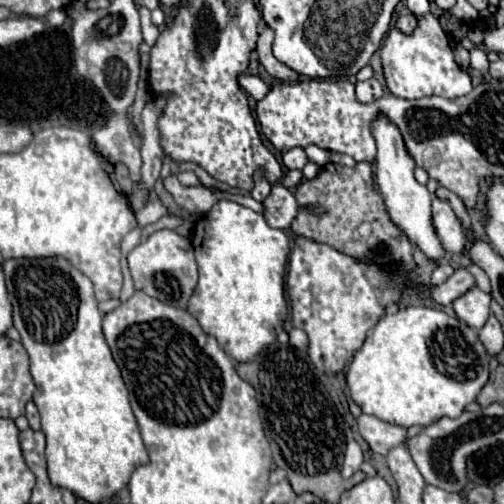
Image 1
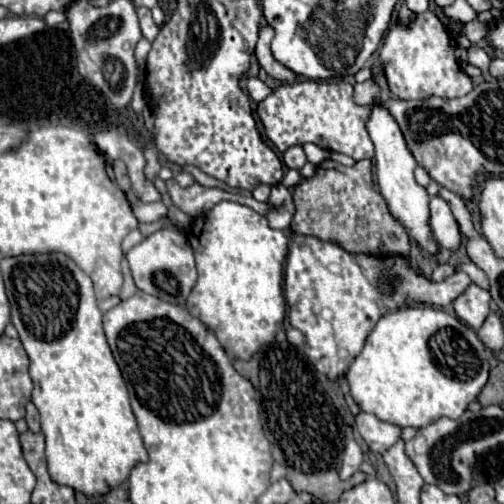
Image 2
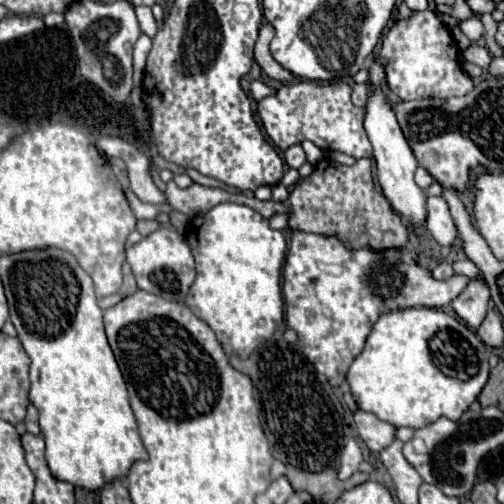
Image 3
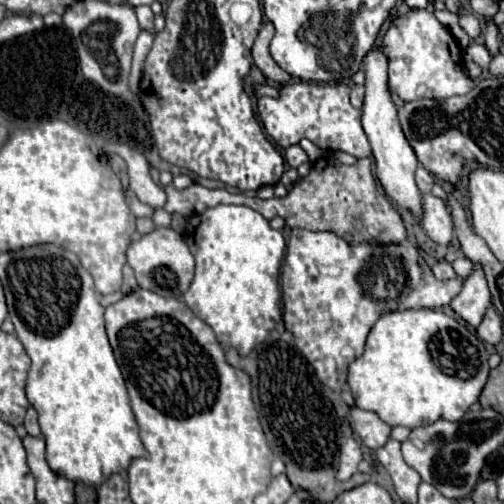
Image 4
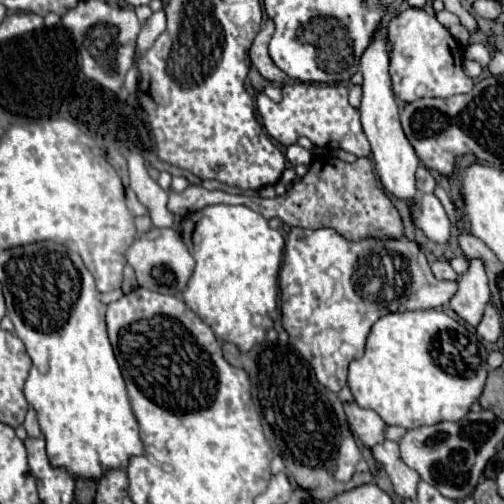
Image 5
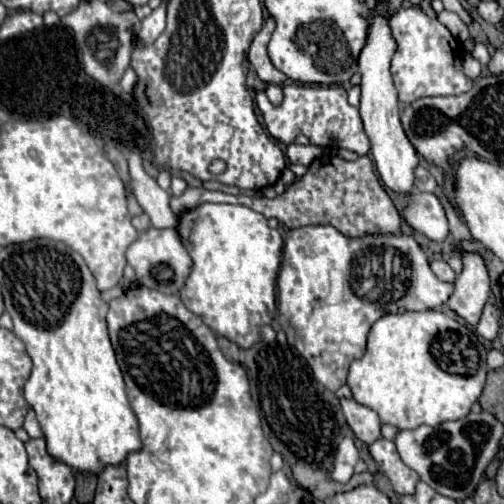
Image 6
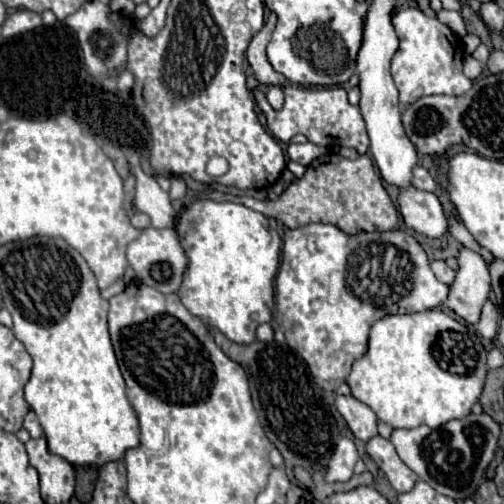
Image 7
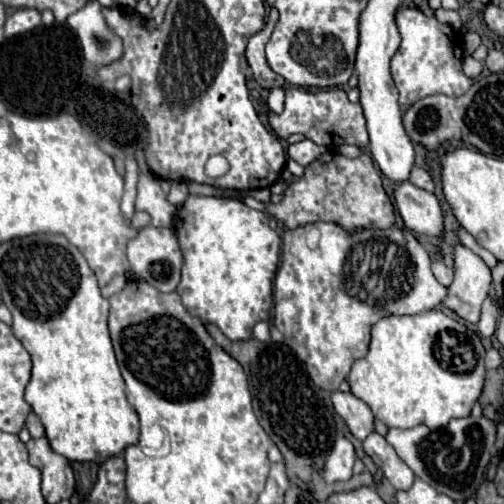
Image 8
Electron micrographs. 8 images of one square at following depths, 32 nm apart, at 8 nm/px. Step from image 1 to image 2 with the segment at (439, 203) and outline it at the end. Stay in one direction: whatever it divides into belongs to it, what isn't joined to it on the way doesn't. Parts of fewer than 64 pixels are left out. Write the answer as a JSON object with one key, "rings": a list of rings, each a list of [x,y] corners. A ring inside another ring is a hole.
{"rings":[[[434,196],[430,200],[430,228],[442,248],[452,252],[460,248],[460,242],[462,242],[460,226],[456,224],[456,218],[448,208],[448,202],[442,200],[440,196]]]}

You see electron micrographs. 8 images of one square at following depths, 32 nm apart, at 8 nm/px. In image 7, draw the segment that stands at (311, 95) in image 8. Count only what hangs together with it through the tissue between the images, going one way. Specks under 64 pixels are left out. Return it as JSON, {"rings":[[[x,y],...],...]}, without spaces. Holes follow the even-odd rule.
{"rings":[[[296,84],[284,86],[284,106],[280,110],[274,110],[264,92],[256,92],[256,104],[266,116],[268,130],[274,138],[282,142],[290,142],[292,136],[304,134],[310,142],[318,146],[328,146],[328,136],[338,144],[346,148],[354,148],[358,154],[366,154],[368,150],[368,134],[364,128],[362,114],[358,112],[358,106],[352,106],[348,102],[346,90],[340,86],[334,88],[302,88]]]}

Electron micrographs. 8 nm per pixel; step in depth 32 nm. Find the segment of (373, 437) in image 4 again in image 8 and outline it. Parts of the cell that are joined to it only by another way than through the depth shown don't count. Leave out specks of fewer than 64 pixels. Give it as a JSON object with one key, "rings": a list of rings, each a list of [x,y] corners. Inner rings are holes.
{"rings":[[[334,392],[332,402],[336,412],[344,418],[348,424],[350,432],[358,438],[364,440],[368,434],[374,432],[374,414],[372,410],[354,394],[344,394],[344,392]]]}

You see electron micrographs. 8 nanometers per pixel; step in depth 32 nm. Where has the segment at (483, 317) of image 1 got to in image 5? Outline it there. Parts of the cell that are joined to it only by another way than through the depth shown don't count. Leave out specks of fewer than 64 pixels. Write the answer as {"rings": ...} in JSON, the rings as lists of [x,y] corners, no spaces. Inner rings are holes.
{"rings":[[[468,260],[470,268],[464,276],[458,276],[458,292],[450,300],[450,308],[464,318],[470,326],[476,326],[482,320],[484,308],[490,302],[488,278],[484,264],[480,260]]]}

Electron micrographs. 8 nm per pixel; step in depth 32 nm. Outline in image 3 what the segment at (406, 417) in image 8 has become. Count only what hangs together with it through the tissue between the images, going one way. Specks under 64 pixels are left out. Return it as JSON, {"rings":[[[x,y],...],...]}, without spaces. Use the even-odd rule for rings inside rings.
{"rings":[[[404,308],[380,316],[366,340],[362,354],[352,362],[346,380],[360,410],[372,412],[396,428],[422,428],[436,422],[440,416],[458,420],[468,410],[488,380],[488,350],[474,330],[462,326],[456,318],[444,314],[442,310]]]}

